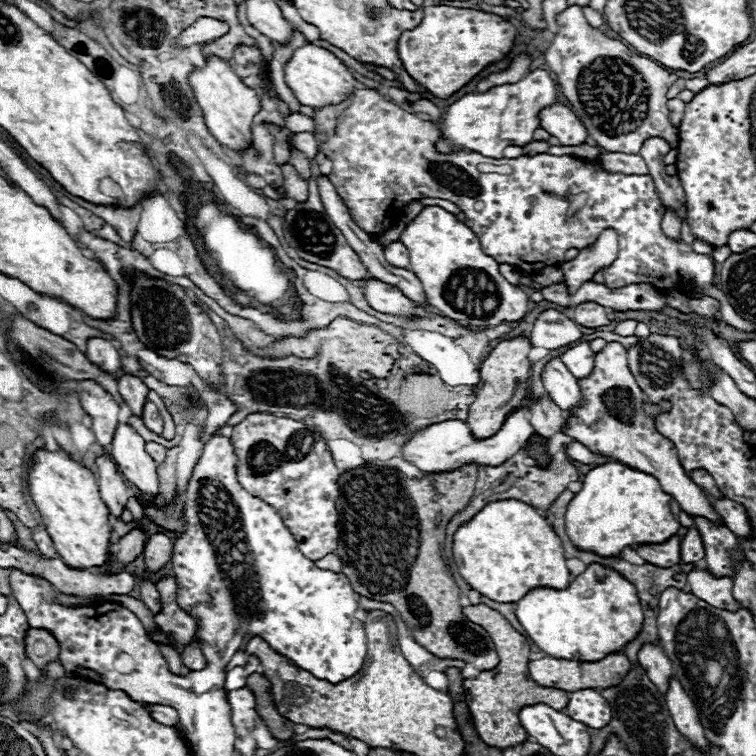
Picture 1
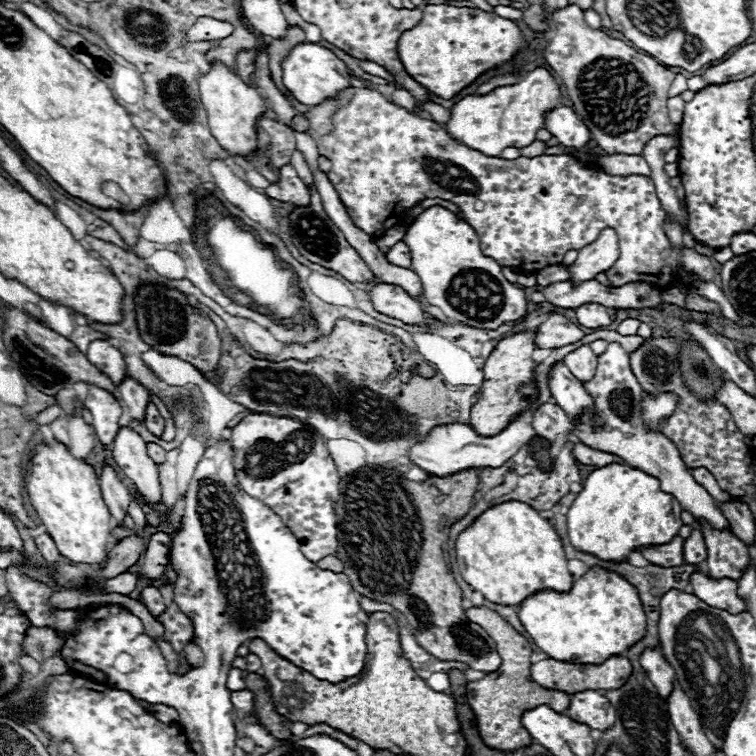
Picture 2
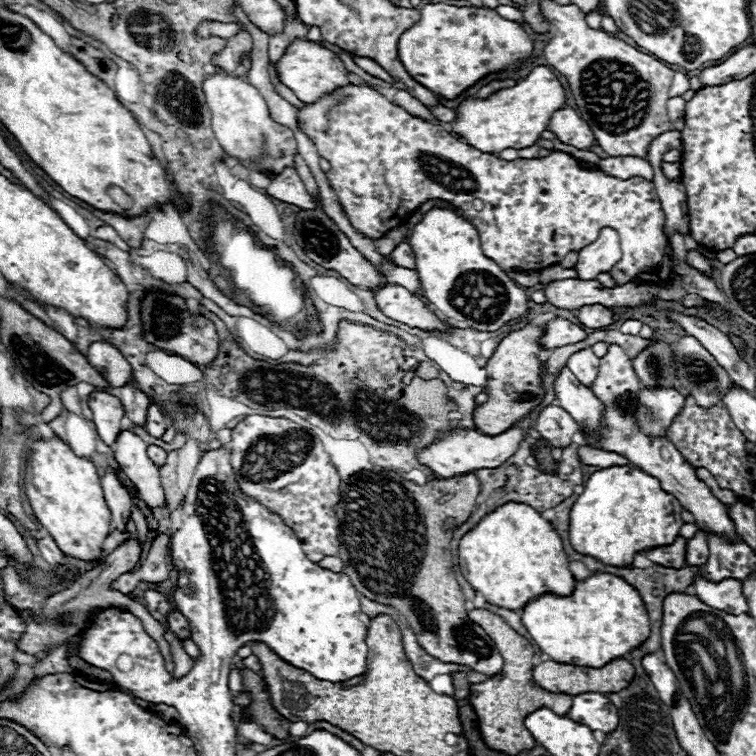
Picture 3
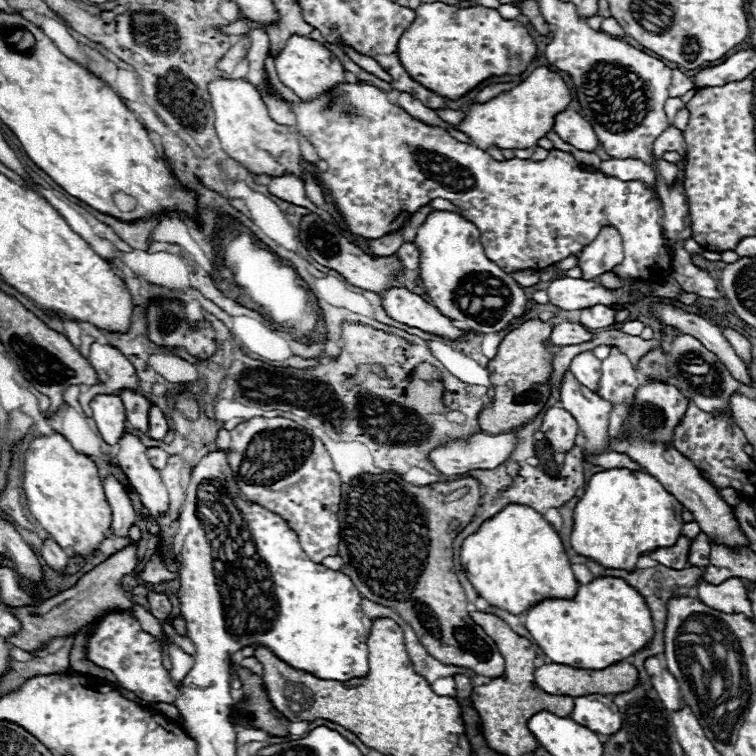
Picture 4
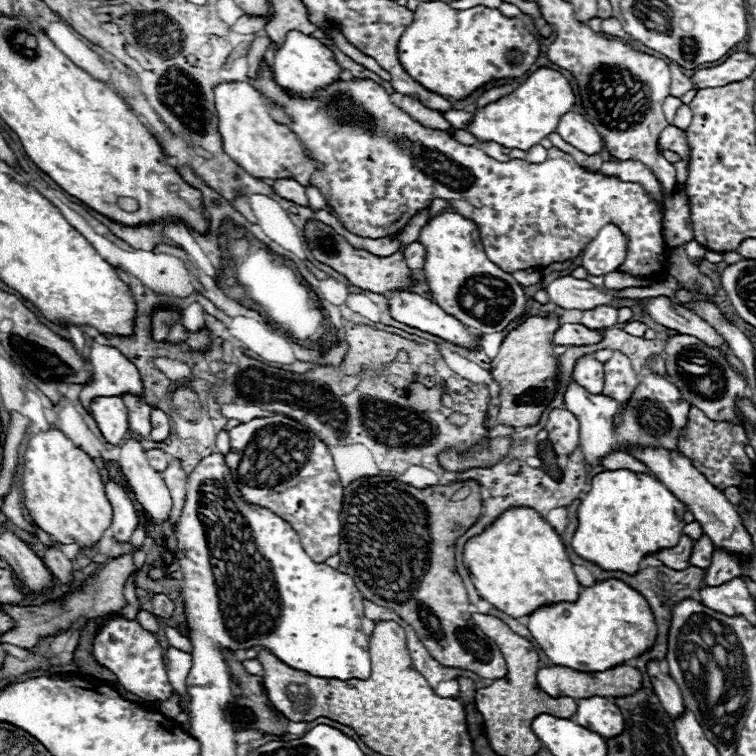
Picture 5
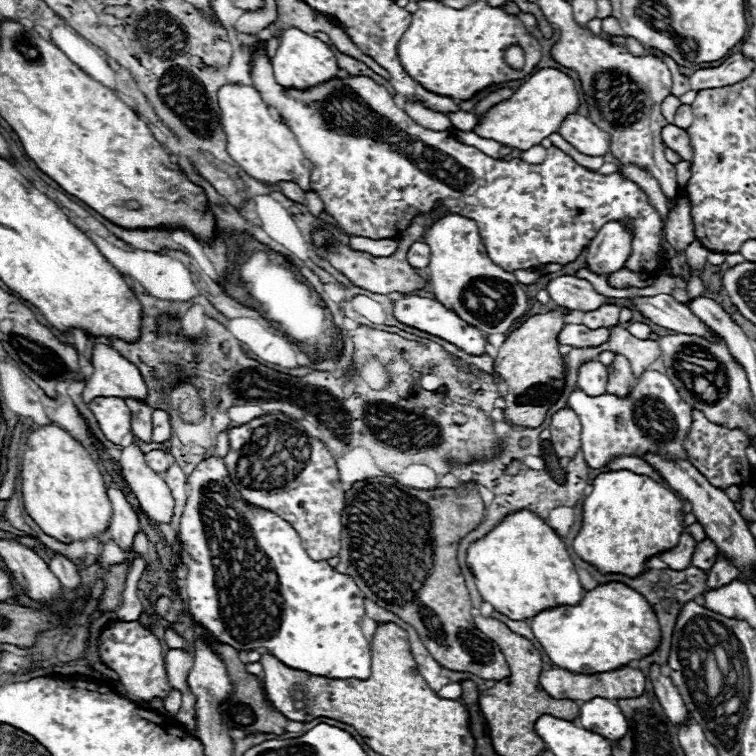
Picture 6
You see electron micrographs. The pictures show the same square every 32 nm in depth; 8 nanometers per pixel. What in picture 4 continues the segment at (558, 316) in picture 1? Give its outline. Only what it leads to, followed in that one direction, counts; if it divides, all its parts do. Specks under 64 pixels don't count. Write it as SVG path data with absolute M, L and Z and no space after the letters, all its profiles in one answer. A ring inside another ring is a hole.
M554 322L548 346L570 346L576 342L586 342L592 338L592 332L588 332L582 324L572 322Z

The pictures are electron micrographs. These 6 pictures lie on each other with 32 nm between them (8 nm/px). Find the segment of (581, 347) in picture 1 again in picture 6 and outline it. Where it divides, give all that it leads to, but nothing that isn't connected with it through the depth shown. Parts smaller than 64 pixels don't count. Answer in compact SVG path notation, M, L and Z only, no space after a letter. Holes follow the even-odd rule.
M590 360L584 362L578 368L578 386L586 392L586 394L604 394L606 390L606 368L604 364L600 364L598 360Z

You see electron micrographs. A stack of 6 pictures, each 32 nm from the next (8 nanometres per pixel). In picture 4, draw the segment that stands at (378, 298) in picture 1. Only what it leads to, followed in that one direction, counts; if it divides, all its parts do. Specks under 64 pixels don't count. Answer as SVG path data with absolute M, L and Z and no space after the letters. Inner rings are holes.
M388 288L380 292L382 308L386 314L402 324L420 328L424 332L440 334L446 338L456 338L460 328L446 316L442 316L430 302L406 288Z

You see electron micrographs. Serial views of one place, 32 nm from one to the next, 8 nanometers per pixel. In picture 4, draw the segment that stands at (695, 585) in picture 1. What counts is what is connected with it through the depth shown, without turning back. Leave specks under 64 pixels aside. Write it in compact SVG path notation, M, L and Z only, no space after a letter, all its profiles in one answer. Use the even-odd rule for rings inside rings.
M730 578L730 580L724 580L722 584L708 584L700 580L696 586L696 592L698 592L698 598L706 606L712 606L714 610L720 610L726 614L748 614L748 618L754 618L744 582L740 578Z

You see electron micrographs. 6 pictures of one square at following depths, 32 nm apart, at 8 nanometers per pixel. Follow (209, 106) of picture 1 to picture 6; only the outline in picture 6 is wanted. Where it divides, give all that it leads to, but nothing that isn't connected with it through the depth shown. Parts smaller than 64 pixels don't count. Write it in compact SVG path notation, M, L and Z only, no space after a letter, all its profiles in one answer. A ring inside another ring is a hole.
M246 84L220 86L218 108L220 108L222 130L226 134L226 150L246 174L266 184L276 184L280 180L292 180L302 190L310 188L312 162L304 156L292 130L284 122L272 116L268 104L262 100L256 88L246 86Z

